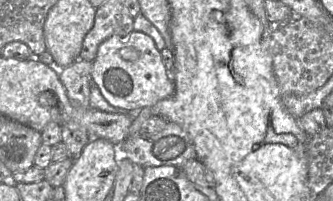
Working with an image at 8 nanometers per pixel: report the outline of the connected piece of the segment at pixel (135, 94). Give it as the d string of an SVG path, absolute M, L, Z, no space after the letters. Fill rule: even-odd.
M135 30L125 37L113 35L99 45L91 79L111 106L125 111L151 107L174 94L174 83L154 40Z

